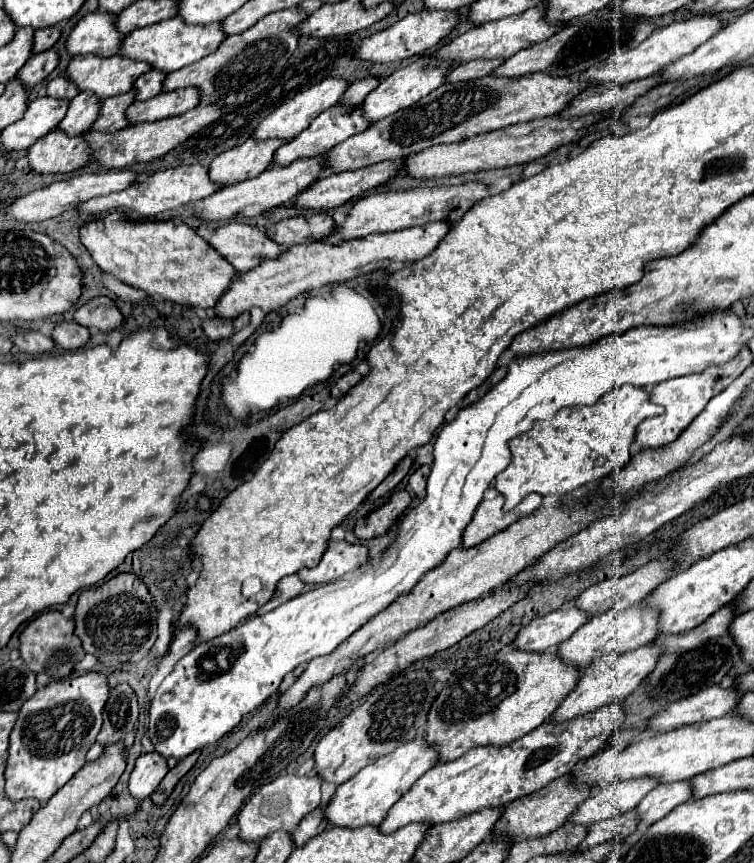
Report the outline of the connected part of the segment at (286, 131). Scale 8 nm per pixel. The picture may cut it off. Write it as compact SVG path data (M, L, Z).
M324 79L320 83L316 83L314 87L296 93L292 99L288 99L286 103L282 103L276 111L272 111L266 119L262 119L258 123L258 127L254 129L254 133L250 135L254 141L266 141L266 139L292 139L296 137L302 129L306 129L310 125L312 119L316 119L322 111L330 109L332 105L338 103L340 95L346 91L346 81L344 79Z

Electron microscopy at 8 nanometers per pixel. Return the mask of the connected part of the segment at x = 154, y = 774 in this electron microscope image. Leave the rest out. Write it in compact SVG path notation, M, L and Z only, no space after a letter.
M156 751L142 753L136 759L136 765L130 773L130 783L128 783L130 793L136 799L150 797L158 789L166 773L168 773L168 765L166 765L166 759L162 759L162 755L158 755Z

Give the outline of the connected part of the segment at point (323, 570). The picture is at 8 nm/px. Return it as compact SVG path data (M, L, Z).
M330 539L328 549L324 551L320 563L312 569L298 571L298 577L306 585L320 585L330 583L334 579L340 579L342 575L354 573L360 569L360 565L368 559L368 547L360 543L348 543L348 541L334 541Z

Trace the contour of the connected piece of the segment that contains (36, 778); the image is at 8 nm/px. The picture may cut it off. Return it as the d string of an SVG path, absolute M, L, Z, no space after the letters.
M84 673L78 677L68 677L62 681L52 681L46 687L38 689L18 711L16 725L10 733L10 749L8 749L8 765L6 765L6 795L10 801L22 799L38 799L42 805L60 789L64 787L86 763L86 753L94 745L96 735L102 727L102 711L106 699L110 697L108 677L104 673Z

